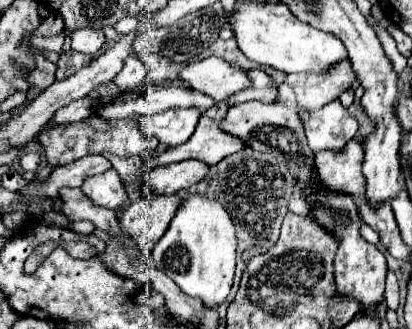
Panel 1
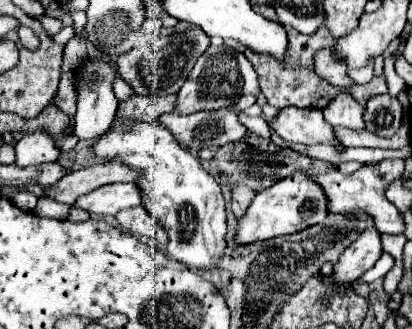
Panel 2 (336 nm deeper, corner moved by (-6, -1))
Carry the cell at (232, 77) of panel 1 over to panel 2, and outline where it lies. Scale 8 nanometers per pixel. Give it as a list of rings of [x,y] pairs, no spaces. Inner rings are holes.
[[[286,106],[270,120],[270,128],[288,142],[300,142],[306,146],[336,144],[332,126],[324,120],[318,108],[296,108]]]

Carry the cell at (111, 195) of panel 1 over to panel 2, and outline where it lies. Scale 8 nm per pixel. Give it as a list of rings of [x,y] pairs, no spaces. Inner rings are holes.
[[[92,58],[80,72],[78,72],[78,112],[76,112],[76,126],[74,134],[78,140],[96,140],[102,136],[114,120],[114,112],[118,106],[116,96],[112,94],[112,80],[114,80],[114,70],[100,62],[98,58]]]

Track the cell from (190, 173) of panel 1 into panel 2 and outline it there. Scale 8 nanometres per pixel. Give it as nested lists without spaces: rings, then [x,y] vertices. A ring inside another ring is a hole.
[[[126,182],[126,184],[108,184],[92,194],[86,194],[84,198],[76,200],[76,206],[90,214],[98,216],[108,216],[108,214],[118,214],[120,210],[136,208],[142,206],[140,198],[140,186],[136,182]]]

